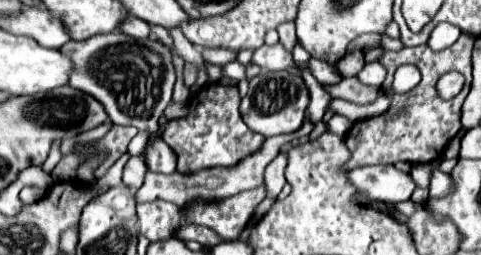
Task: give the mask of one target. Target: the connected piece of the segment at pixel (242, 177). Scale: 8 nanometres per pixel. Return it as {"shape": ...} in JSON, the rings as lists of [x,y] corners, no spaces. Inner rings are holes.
{"shape":[[[306,122],[300,130],[292,132],[292,134],[282,134],[282,136],[272,136],[272,138],[266,138],[260,152],[256,154],[250,154],[248,158],[244,158],[240,164],[236,164],[234,168],[212,168],[212,170],[202,170],[202,172],[196,172],[196,174],[190,174],[190,176],[182,176],[182,174],[154,174],[154,172],[146,172],[144,176],[144,184],[136,190],[136,202],[154,202],[154,200],[168,200],[168,202],[174,202],[178,204],[180,208],[184,208],[188,202],[194,202],[194,200],[211,201],[211,200],[224,200],[224,198],[230,198],[242,190],[254,190],[258,186],[262,186],[262,176],[264,176],[264,170],[266,166],[278,156],[278,150],[292,142],[294,138],[300,138],[300,136],[308,136],[312,132],[312,124]]]}

